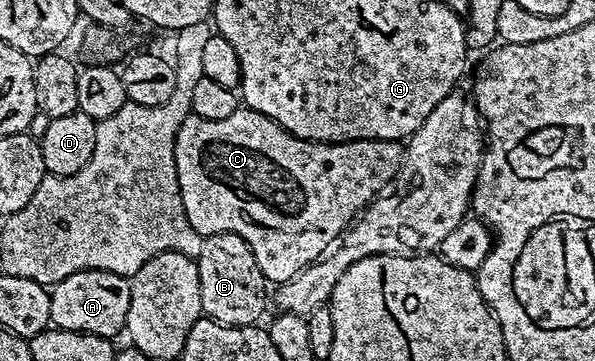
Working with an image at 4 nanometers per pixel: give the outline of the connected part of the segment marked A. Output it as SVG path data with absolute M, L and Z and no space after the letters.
M81 271L53 284L50 293L50 322L59 331L75 331L113 340L126 329L130 304L130 279L111 271Z

